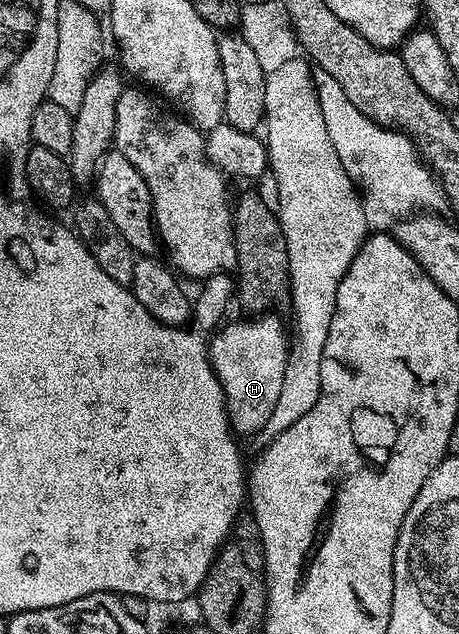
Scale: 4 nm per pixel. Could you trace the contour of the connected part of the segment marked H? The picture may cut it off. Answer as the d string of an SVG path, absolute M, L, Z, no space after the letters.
M256 314L248 319L252 320L225 323L219 329L221 332L208 341L208 360L220 380L228 403L228 419L232 421L232 431L236 434L259 433L266 426L270 414L274 414L290 347L290 336L285 325L283 328L272 314Z

